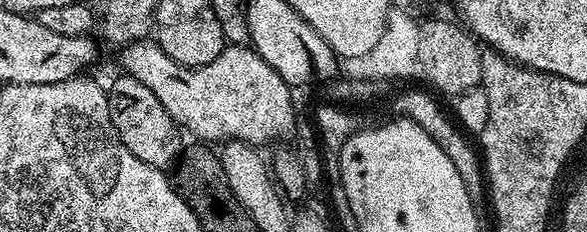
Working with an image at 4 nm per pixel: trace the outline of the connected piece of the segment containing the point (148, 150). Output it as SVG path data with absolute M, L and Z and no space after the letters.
M119 75L119 78L109 85L107 98L109 115L121 143L125 143L125 147L129 147L129 151L133 151L137 159L149 163L154 169L166 170L181 152L181 129L169 115L169 111L161 107L161 99L157 99L157 95L153 95L153 91L145 87L145 83L137 83L137 79L126 75Z

